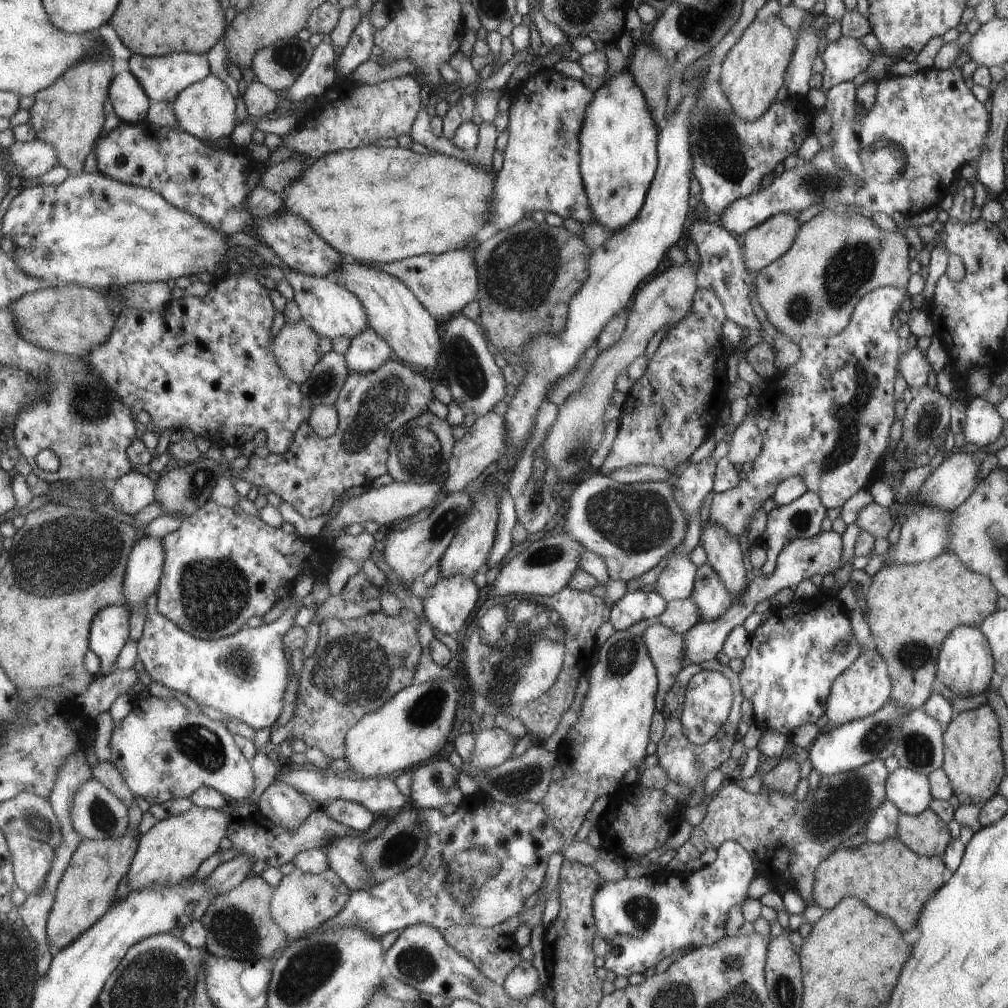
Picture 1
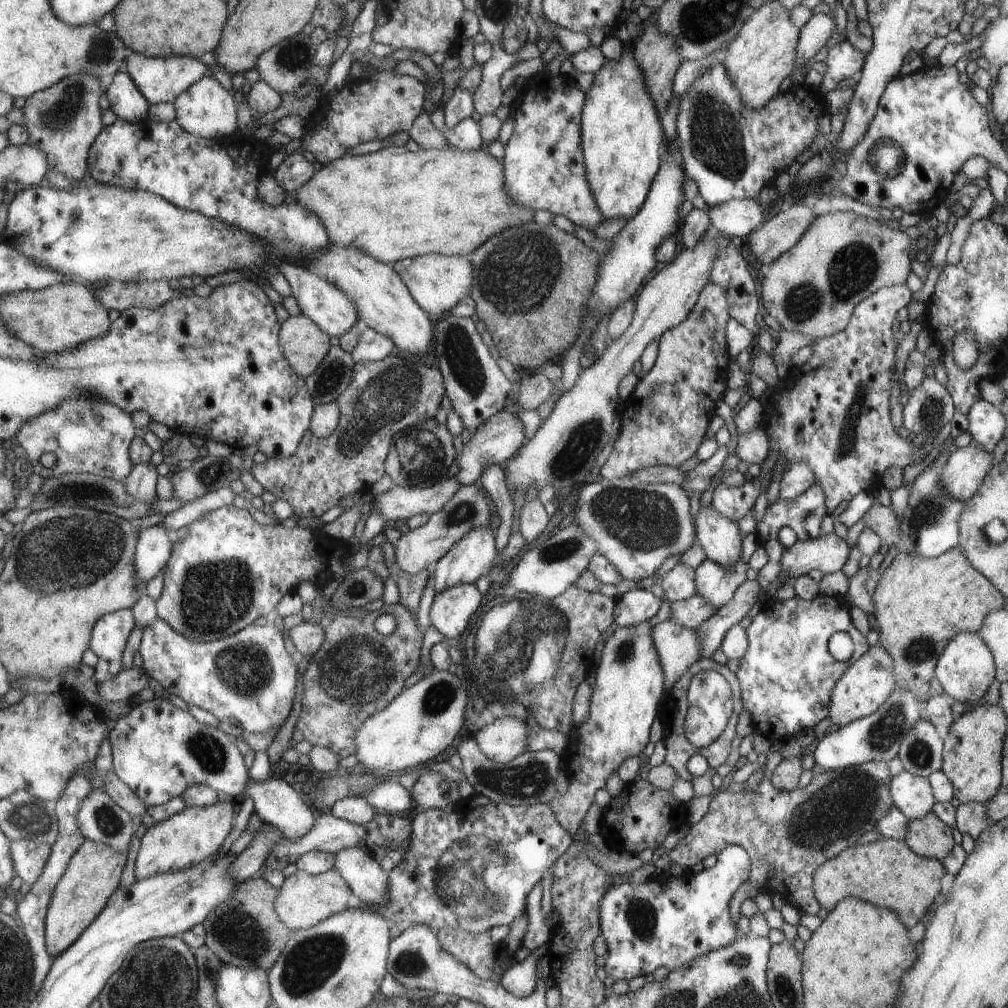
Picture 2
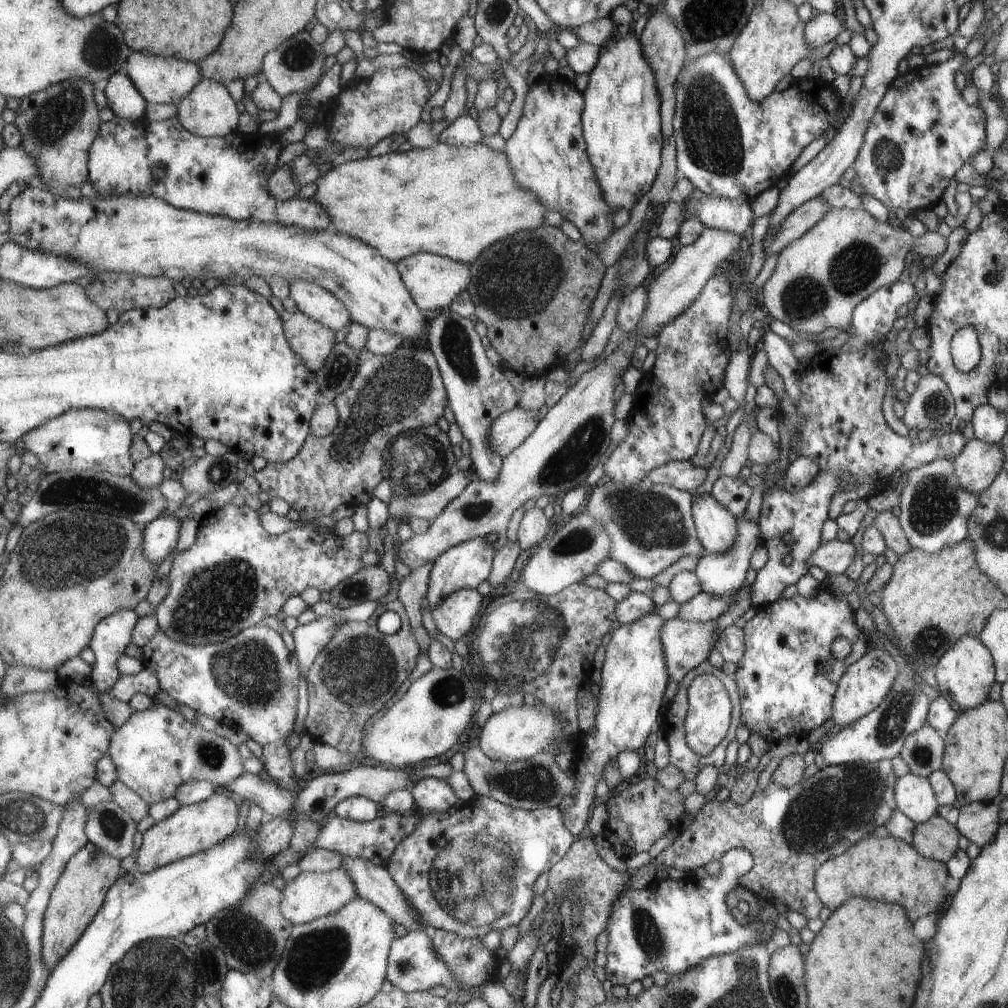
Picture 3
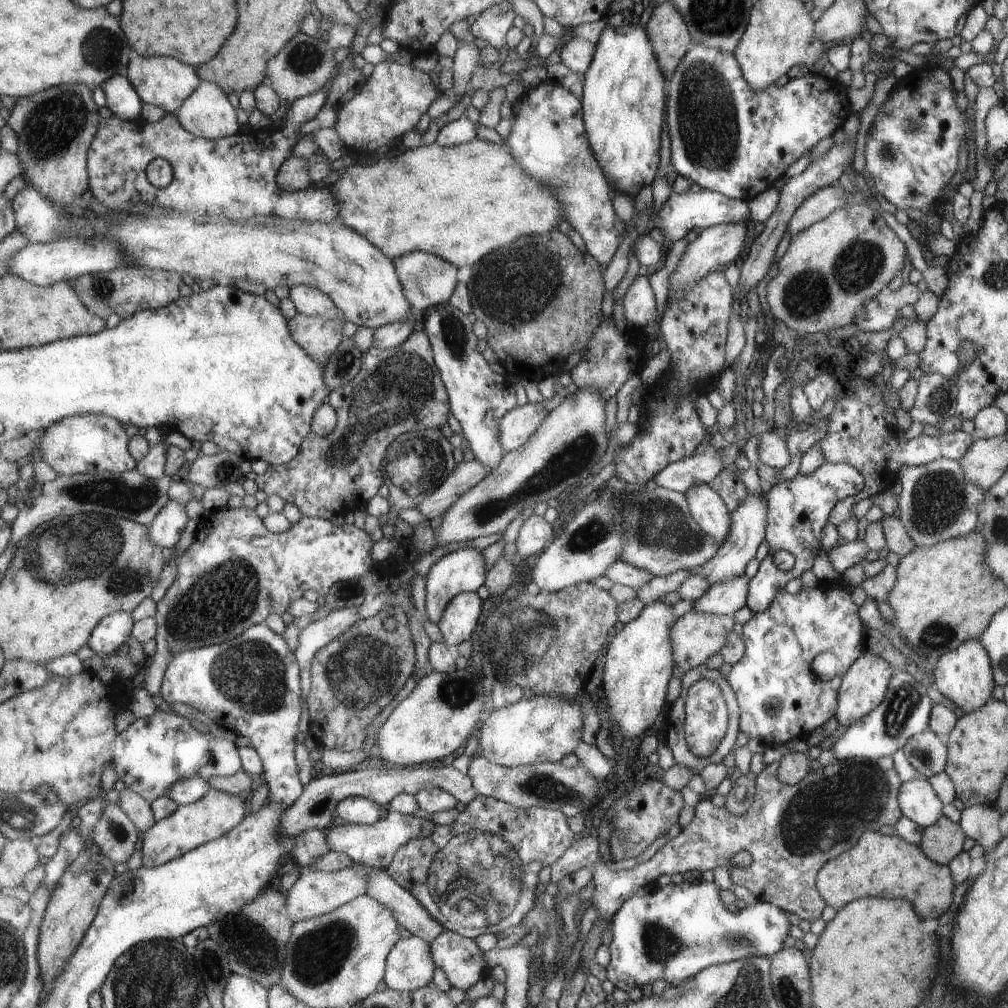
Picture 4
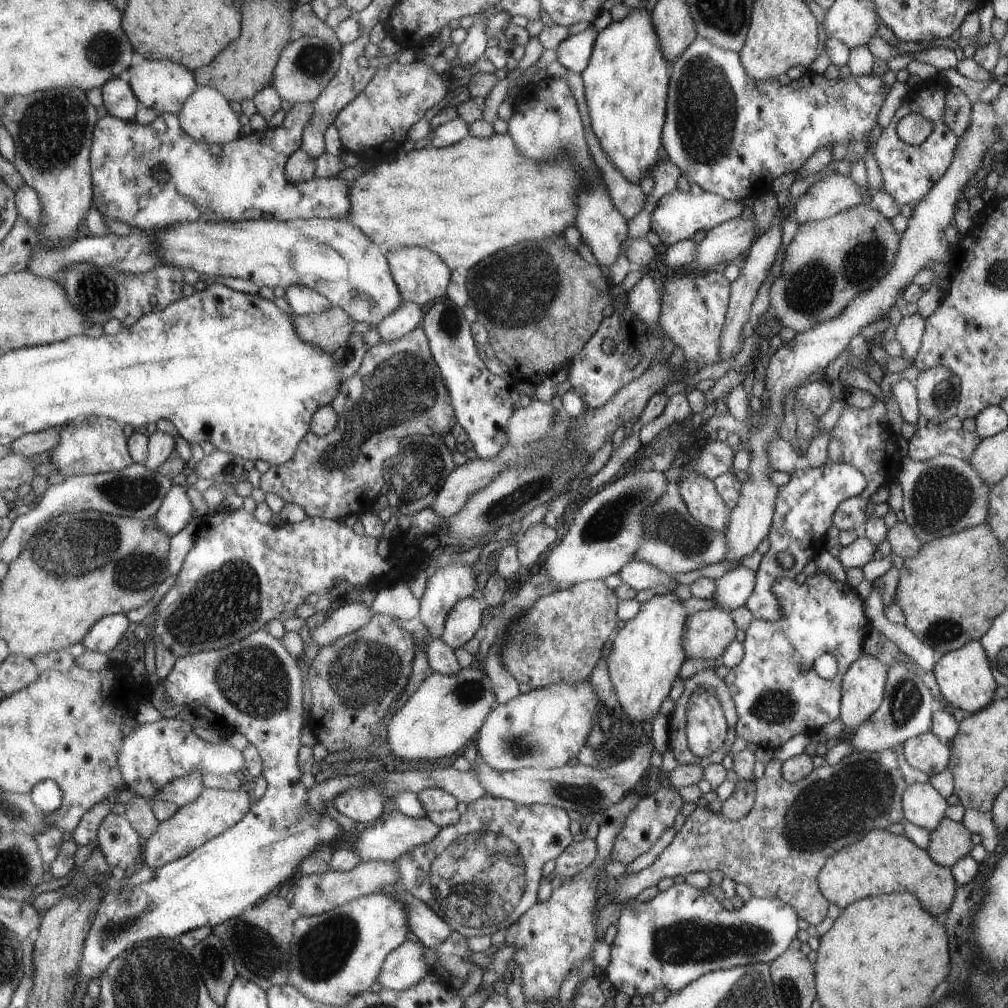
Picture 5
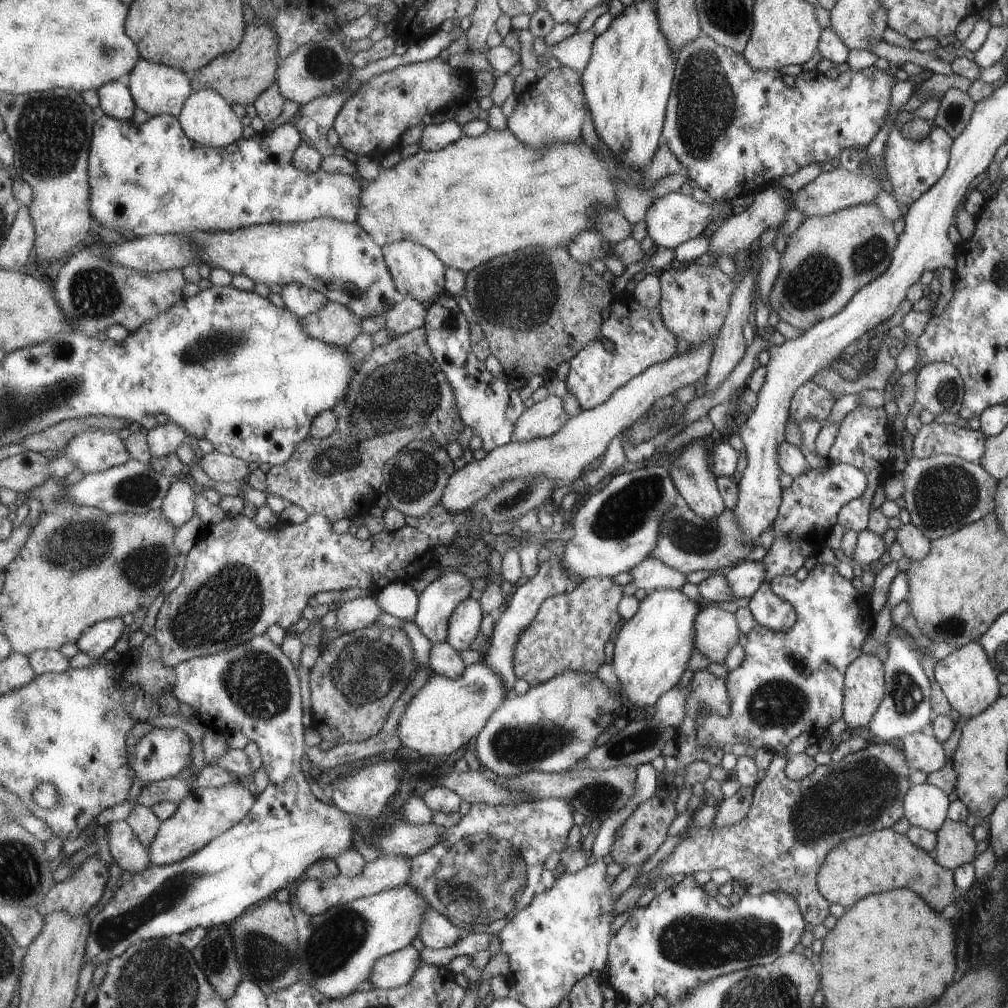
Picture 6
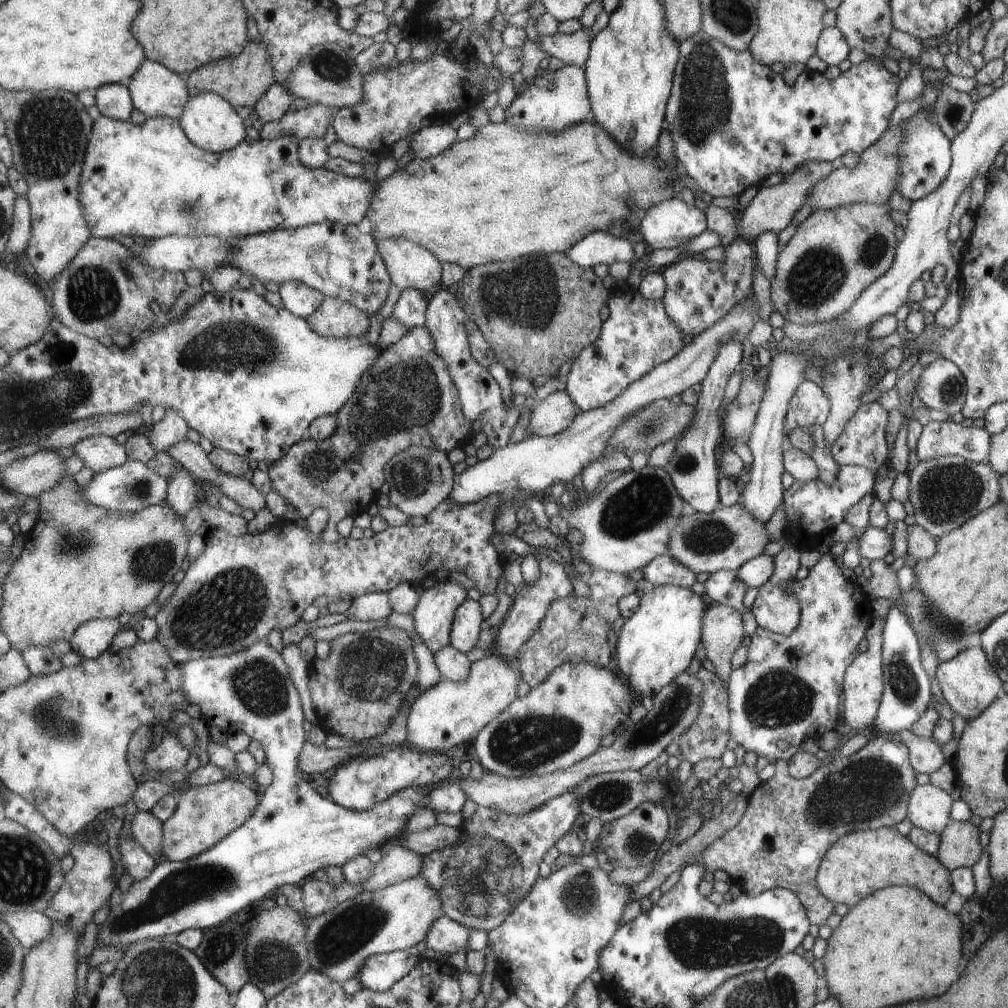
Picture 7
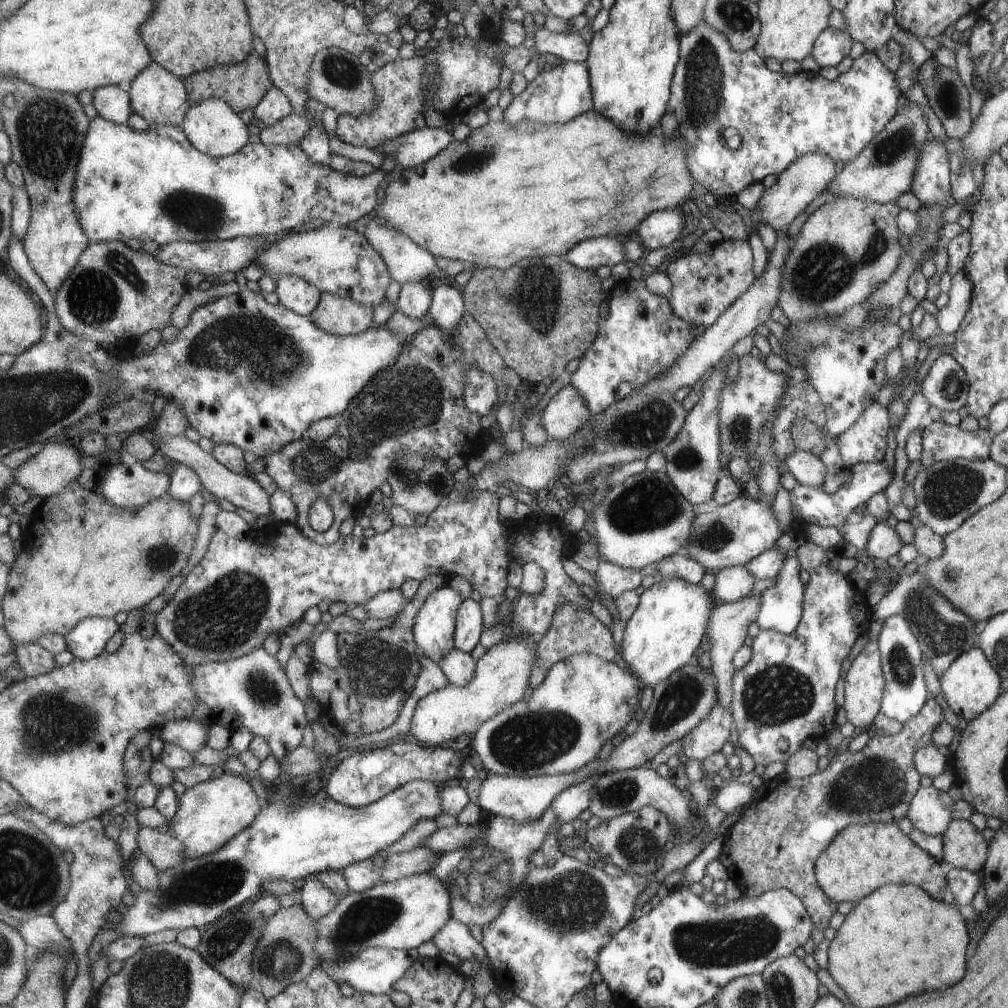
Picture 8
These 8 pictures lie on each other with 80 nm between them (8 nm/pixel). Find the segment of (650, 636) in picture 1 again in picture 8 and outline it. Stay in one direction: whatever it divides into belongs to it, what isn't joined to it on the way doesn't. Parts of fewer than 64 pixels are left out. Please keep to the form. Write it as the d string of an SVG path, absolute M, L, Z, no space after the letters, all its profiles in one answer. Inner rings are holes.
M747 594L742 599L736 600L732 603L721 603L713 607L712 616L708 620L706 626L706 635L711 644L710 654L710 670L714 676L716 685L717 700L722 707L728 710L731 702L731 681L732 674L735 668L732 666L732 658L735 651L743 644L745 640L746 629L751 622L756 622L758 604L760 601L760 594Z

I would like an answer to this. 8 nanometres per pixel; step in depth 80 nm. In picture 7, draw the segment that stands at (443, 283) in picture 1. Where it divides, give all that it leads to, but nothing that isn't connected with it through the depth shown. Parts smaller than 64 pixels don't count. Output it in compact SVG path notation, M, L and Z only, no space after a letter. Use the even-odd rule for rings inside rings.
M405 237L375 238L394 284L404 291L417 289L431 294L443 276L440 259Z

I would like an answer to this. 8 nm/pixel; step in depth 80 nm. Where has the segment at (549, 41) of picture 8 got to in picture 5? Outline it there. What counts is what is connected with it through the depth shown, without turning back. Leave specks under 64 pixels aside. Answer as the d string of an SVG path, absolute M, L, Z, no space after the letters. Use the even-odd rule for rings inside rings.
M592 28L568 35L555 48L556 60L567 70L580 72L587 66L596 32Z

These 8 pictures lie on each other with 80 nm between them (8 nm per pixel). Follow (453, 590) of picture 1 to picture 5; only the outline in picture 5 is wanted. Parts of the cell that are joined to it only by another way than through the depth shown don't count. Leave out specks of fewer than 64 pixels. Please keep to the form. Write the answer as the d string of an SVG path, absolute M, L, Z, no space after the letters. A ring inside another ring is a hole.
M471 596L465 597L457 601L449 611L440 639L452 649L463 646L477 632L479 620L481 610L477 610L475 600L471 600Z

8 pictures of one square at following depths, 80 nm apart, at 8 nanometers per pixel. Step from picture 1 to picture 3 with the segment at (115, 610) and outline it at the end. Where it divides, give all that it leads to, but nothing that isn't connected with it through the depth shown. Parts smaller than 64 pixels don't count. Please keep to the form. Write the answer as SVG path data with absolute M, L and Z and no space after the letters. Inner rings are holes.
M121 609L105 617L96 626L90 647L96 654L91 680L97 689L109 691L120 680L122 672L119 670L118 660L131 642L137 620L139 616L134 609Z

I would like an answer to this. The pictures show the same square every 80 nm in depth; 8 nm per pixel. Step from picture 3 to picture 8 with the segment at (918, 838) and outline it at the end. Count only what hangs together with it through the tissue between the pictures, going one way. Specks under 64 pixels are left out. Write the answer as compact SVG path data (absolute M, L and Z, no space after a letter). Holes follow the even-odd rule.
M951 820L942 834L941 861L950 868L979 873L987 860L989 844L968 820Z

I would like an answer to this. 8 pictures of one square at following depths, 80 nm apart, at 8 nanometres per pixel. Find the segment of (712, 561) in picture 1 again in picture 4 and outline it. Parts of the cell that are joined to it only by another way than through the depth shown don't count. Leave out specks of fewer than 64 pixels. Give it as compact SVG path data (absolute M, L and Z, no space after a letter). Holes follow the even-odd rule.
M699 483L684 490L689 514L703 534L719 546L731 532L731 512L709 484Z

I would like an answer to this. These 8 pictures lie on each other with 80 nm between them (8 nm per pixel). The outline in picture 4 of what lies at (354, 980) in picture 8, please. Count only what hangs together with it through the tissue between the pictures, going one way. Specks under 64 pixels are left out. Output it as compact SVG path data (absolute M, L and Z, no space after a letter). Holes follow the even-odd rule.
M412 934L401 939L389 953L384 980L388 988L399 992L414 991L432 980L435 967L431 946Z

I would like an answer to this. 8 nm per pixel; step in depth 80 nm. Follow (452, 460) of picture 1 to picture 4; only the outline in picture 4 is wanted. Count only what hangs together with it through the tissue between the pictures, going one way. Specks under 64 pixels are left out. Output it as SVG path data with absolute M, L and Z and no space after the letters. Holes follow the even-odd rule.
M525 403L516 405L500 418L499 442L504 453L519 449L539 428L548 416L549 407L545 403Z

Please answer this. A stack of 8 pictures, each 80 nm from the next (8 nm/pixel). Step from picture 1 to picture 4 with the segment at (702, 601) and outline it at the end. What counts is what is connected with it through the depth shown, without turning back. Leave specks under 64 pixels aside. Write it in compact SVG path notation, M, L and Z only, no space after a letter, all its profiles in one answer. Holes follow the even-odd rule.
M749 494L737 509L731 511L731 532L717 547L716 553L697 568L697 572L705 577L710 586L744 574L745 564L754 557L757 546L763 542L767 509L768 505L762 494L760 496Z

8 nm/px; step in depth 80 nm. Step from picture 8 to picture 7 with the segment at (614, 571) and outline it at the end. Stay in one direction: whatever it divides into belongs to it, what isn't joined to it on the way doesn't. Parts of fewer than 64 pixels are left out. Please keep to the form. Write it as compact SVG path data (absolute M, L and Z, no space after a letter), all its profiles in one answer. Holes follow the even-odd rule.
M593 569L584 577L590 594L585 597L569 595L553 599L547 612L539 621L538 629L524 642L516 656L517 668L523 672L523 680L530 688L543 682L556 666L566 662L588 662L598 667L606 667L611 660L611 650L607 642L607 624L613 624L619 615L617 600L621 596L635 592L635 581L627 575Z

